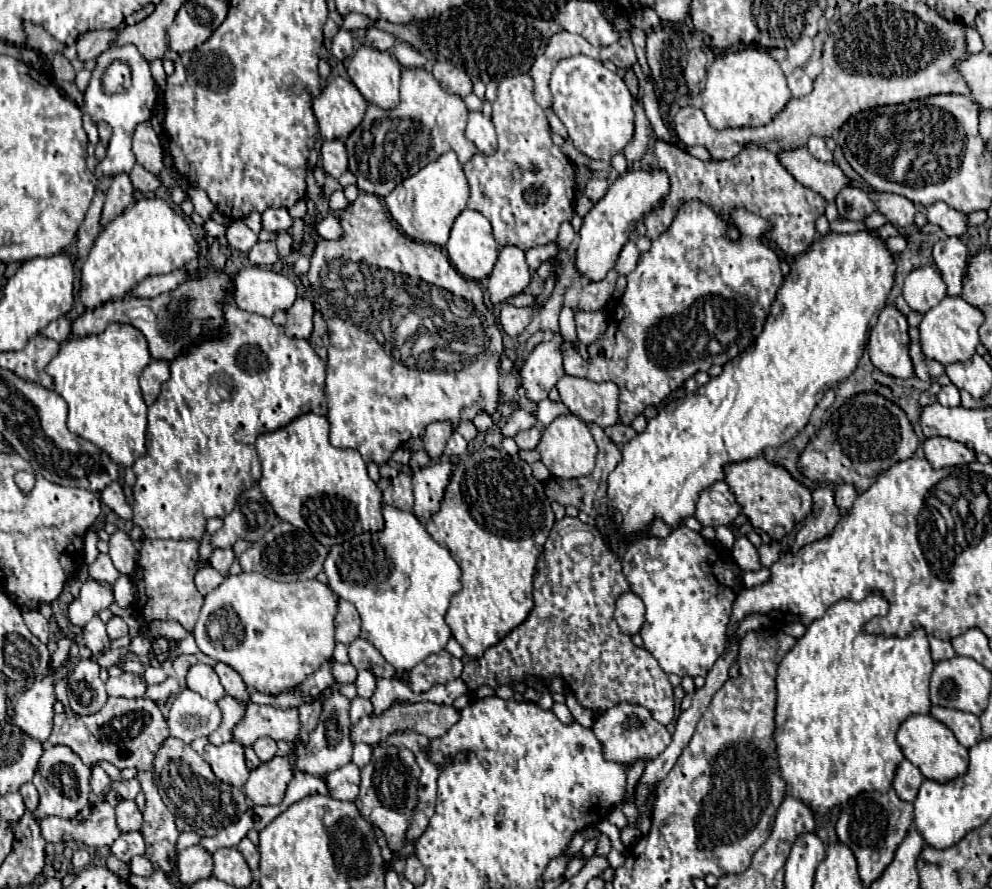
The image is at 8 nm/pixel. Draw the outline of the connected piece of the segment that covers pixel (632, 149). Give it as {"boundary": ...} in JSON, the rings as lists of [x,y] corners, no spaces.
{"boundary":[[[639,102],[633,104],[633,112],[635,112],[635,134],[631,138],[631,142],[625,146],[623,154],[629,162],[637,162],[641,160],[641,156],[645,154],[645,150],[649,148],[651,140],[653,140],[653,130],[651,124],[643,112],[643,106]]]}

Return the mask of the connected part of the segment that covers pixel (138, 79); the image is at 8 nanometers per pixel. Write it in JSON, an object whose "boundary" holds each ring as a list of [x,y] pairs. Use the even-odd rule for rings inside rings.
{"boundary":[[[129,44],[129,46],[121,46],[121,48],[111,48],[111,50],[105,50],[99,58],[97,58],[97,68],[93,70],[93,76],[91,76],[91,82],[83,94],[83,112],[87,112],[93,122],[107,122],[111,128],[113,128],[113,134],[111,134],[111,140],[109,140],[109,146],[107,146],[107,156],[97,164],[95,168],[95,178],[101,180],[101,178],[107,178],[107,176],[117,176],[117,174],[123,174],[129,170],[133,170],[135,166],[135,158],[133,158],[133,150],[131,150],[131,140],[133,140],[133,130],[139,122],[147,122],[151,120],[151,114],[153,114],[153,104],[155,104],[155,82],[151,78],[151,72],[149,72],[149,62],[139,54],[139,50]],[[115,60],[121,60],[129,66],[131,70],[131,86],[129,90],[125,90],[125,94],[105,94],[103,92],[103,86],[101,86],[101,80],[103,80],[103,72],[107,70],[109,62],[115,62]]]}

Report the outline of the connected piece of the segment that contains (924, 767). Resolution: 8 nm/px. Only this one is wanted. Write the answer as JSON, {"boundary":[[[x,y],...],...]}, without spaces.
{"boundary":[[[917,714],[917,716],[909,716],[899,732],[897,732],[897,744],[903,750],[903,756],[921,770],[921,774],[929,780],[935,782],[947,782],[953,780],[957,776],[963,776],[967,772],[969,766],[969,756],[967,756],[967,748],[961,746],[957,742],[957,738],[953,736],[953,732],[939,722],[937,718],[933,718],[931,714]]]}

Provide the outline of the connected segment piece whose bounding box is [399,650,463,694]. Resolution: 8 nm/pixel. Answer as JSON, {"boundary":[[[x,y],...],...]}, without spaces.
{"boundary":[[[441,650],[419,662],[415,668],[403,672],[399,680],[403,680],[415,694],[421,694],[421,692],[429,692],[429,688],[433,688],[435,684],[447,684],[459,678],[461,670],[463,670],[461,660]]]}

